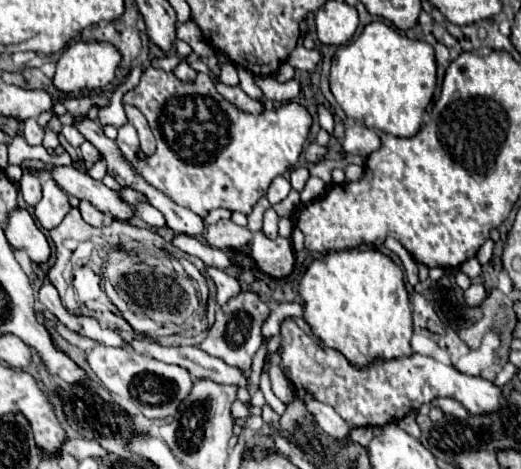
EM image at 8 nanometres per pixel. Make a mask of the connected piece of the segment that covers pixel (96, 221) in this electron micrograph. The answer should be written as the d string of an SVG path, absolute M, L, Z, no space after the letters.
M82 200L78 204L78 210L84 218L84 222L88 222L90 226L102 226L102 224L110 224L114 218L110 214L104 214L104 212L98 212L88 200Z

